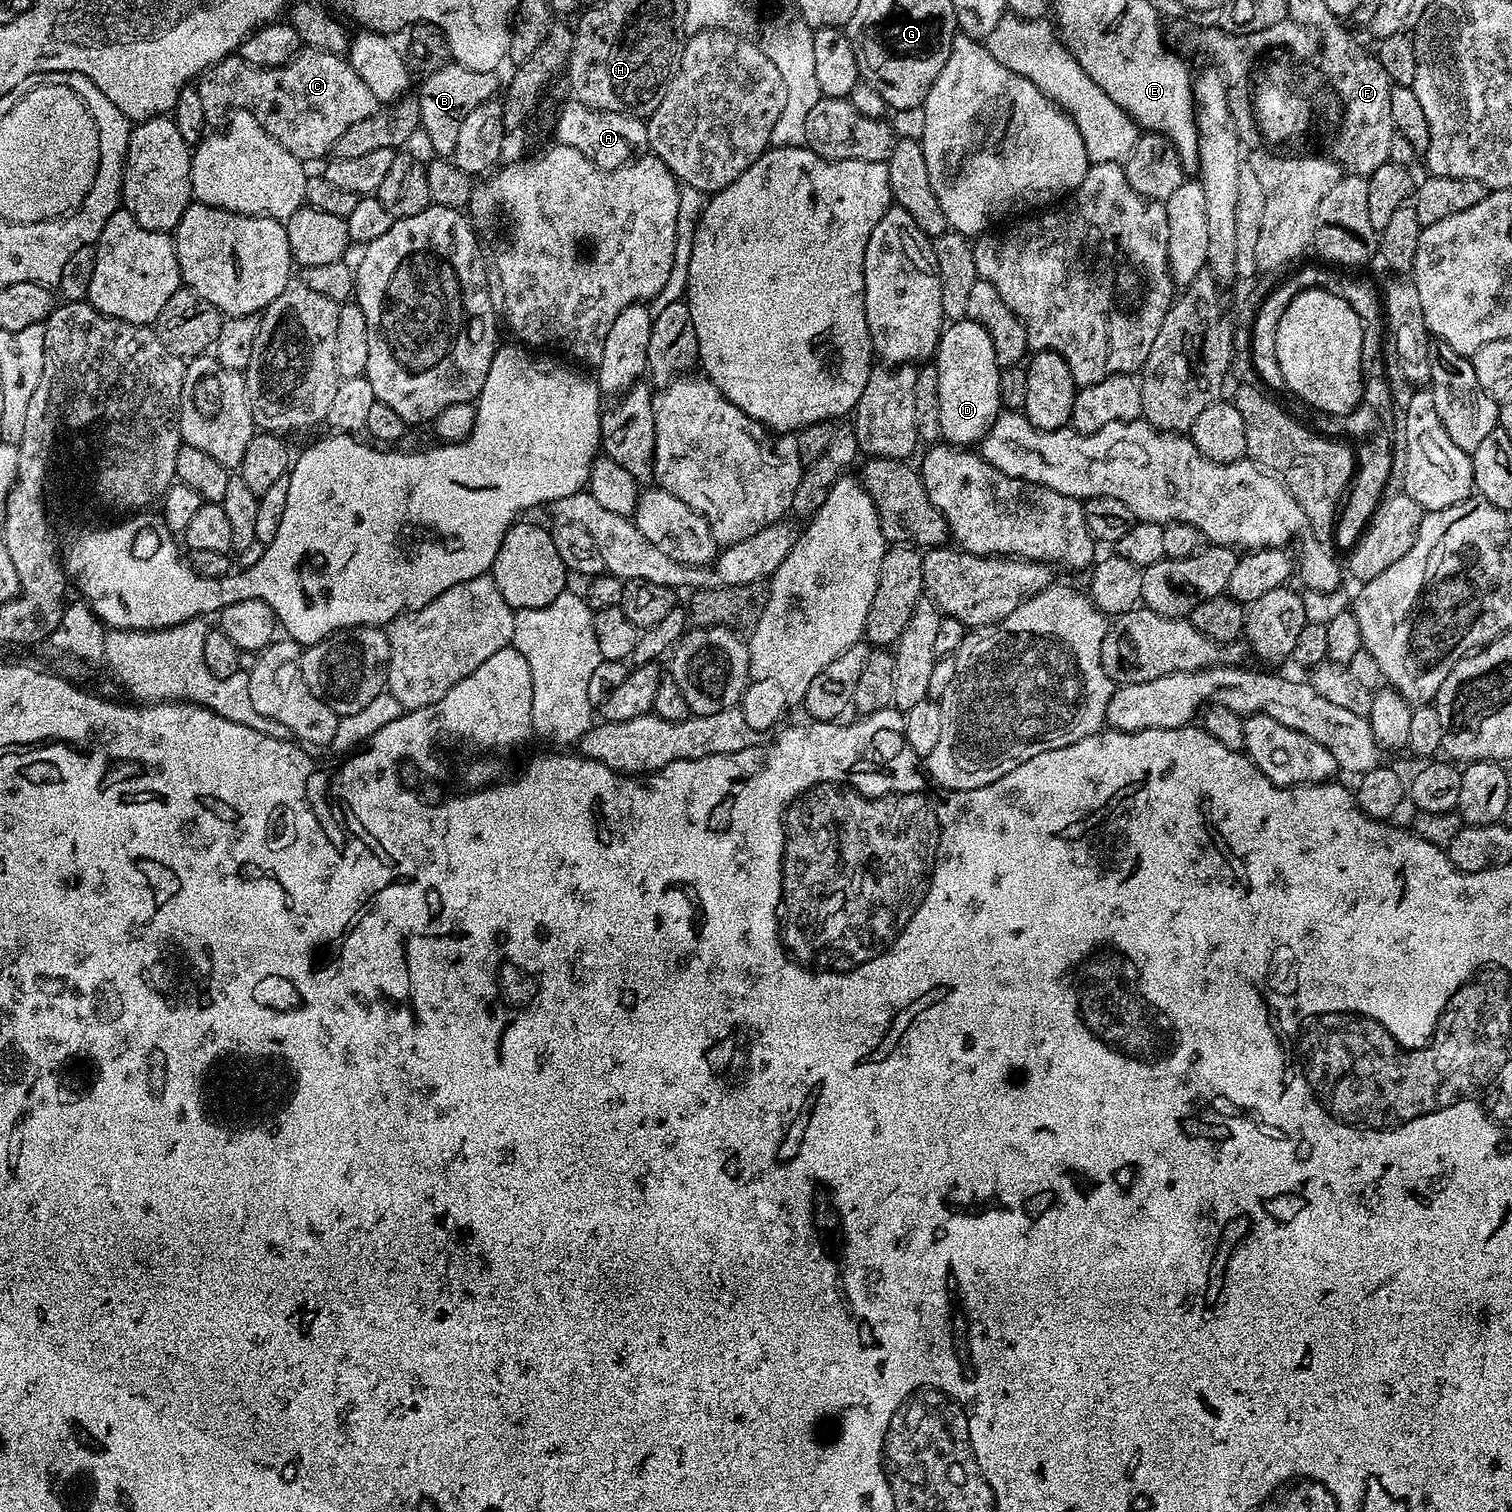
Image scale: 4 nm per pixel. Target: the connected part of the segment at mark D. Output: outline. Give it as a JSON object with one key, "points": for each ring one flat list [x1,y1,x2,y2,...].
{"points":[[973,320,951,321,940,334,934,367,941,437,953,446,979,445,1002,411,998,394,1001,368,994,358,994,342,990,342,990,334]]}

